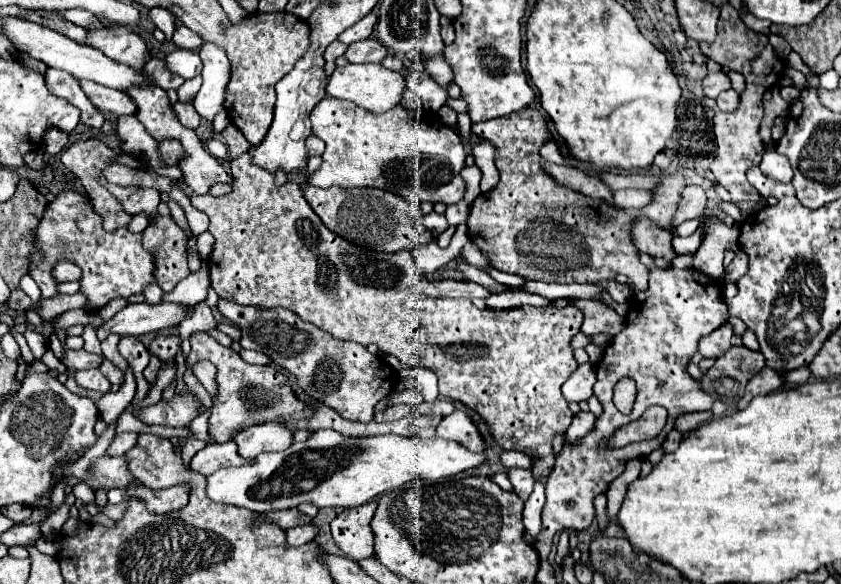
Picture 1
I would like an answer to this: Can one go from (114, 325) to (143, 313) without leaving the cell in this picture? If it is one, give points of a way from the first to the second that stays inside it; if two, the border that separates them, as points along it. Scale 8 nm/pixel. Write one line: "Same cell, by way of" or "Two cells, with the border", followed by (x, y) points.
Same cell, by way of (127, 322)

